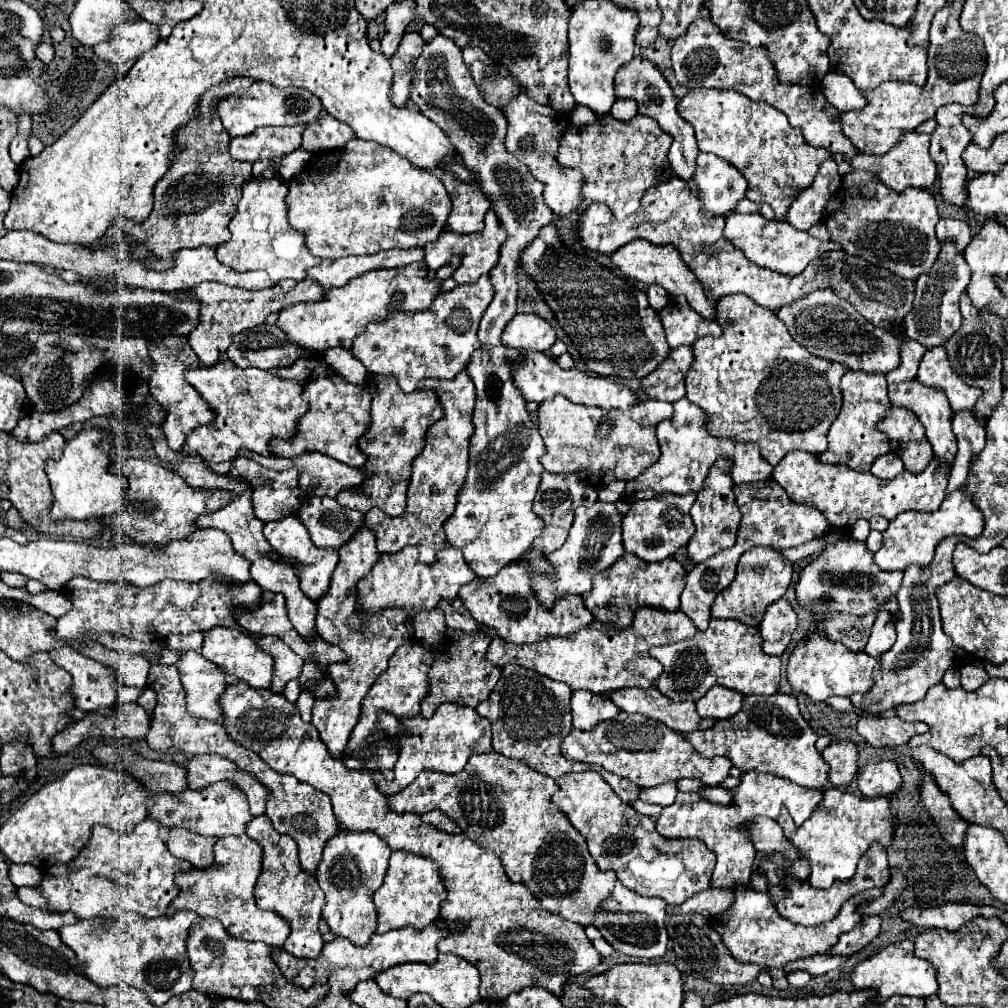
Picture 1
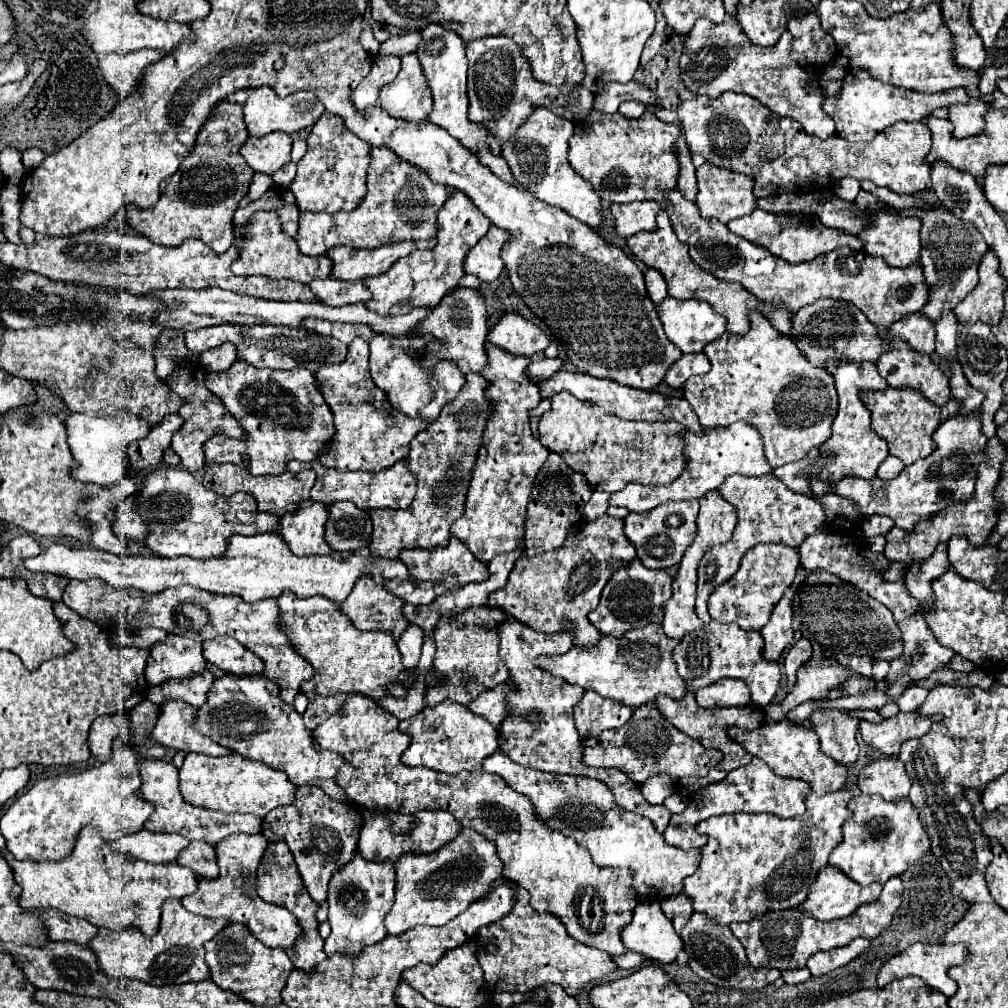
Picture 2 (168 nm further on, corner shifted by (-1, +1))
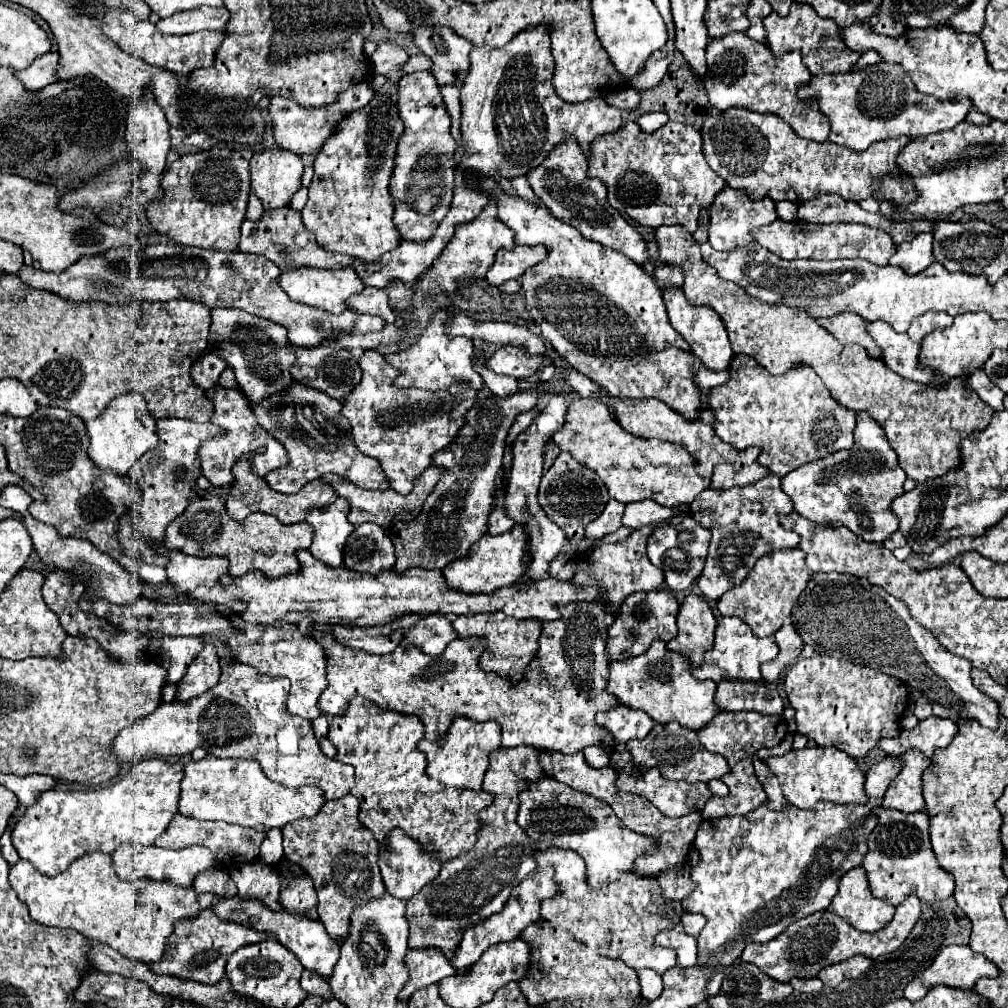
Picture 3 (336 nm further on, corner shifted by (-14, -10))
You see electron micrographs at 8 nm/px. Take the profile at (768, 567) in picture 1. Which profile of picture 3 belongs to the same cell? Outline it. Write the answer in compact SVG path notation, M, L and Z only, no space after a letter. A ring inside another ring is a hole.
M799 548L791 550L775 550L765 554L751 570L751 574L745 578L745 582L737 588L731 588L725 592L719 602L717 610L723 616L737 616L743 622L747 622L755 636L765 638L773 636L791 616L791 610L795 602L799 600L801 592L805 590L809 582L809 570L805 566L805 554Z

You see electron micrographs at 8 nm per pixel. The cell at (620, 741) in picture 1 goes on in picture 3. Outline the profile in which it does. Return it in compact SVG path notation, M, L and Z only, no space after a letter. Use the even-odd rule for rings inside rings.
M669 722L663 726L653 726L651 732L647 734L647 738L643 740L631 740L627 742L627 750L633 758L633 768L637 770L637 774L641 776L643 772L647 772L649 768L659 768L661 774L669 780L685 780L685 782L709 782L713 778L721 778L723 774L729 772L727 760L721 754L711 754L709 750L705 750L699 740L697 734L693 730L687 730L683 726L679 726L679 722Z

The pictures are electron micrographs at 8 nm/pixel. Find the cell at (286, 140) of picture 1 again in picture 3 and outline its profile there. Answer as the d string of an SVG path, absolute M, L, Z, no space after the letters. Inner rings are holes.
M277 148L251 156L251 190L261 198L265 208L287 206L291 194L301 188L303 160L299 154Z

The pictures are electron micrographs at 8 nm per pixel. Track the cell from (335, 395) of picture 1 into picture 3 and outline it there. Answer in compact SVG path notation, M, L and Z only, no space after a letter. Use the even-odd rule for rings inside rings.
M365 350L363 356L359 358L359 368L363 372L361 382L349 392L349 396L343 402L343 414L351 422L351 434L355 440L355 446L359 448L361 454L371 456L379 460L381 470L385 472L385 478L397 494L409 494L413 488L415 478L431 466L431 456L439 450L443 450L459 432L463 426L463 414L475 404L475 390L467 390L467 386L451 386L451 390L399 390L397 386L391 386L395 378L395 370L387 366L385 358L377 350Z

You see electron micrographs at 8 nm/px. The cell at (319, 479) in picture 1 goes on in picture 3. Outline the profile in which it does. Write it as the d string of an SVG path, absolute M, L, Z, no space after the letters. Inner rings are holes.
M429 466L429 468L415 480L413 492L407 494L407 496L395 494L393 490L365 490L365 488L361 488L361 486L357 486L357 484L353 484L353 482L347 482L345 478L339 478L339 476L335 476L335 474L321 476L321 480L329 482L331 486L335 486L335 488L337 488L337 494L343 496L345 500L349 500L349 504L351 504L353 510L349 510L347 520L349 520L351 524L359 526L359 524L363 524L363 522L373 522L373 524L379 524L379 526L383 526L383 528L391 528L393 522L395 522L395 518L397 518L399 522L409 522L411 518L415 518L415 514L419 514L425 498L427 498L427 496L431 494L431 490L435 488L435 482L439 480L439 474L441 474L439 468Z

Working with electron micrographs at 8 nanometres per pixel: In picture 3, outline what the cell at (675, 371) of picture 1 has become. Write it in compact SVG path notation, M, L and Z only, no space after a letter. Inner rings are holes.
M701 368L697 374L695 374L695 384L701 388L701 390L709 390L709 388L715 388L715 386L721 386L729 380L729 372L715 372L715 370L707 370L707 368Z

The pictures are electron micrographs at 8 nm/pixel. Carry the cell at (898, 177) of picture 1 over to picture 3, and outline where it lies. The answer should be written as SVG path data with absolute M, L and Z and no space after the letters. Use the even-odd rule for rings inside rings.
M731 108L731 110L719 112L719 114L707 116L703 122L701 134L703 134L703 156L705 156L707 164L711 166L711 170L715 170L731 188L747 190L751 200L769 196L773 202L789 200L789 202L801 204L801 202L815 198L821 192L827 192L827 194L839 194L841 198L855 200L855 202L859 202L863 198L875 198L875 200L887 198L889 202L895 202L897 206L905 208L919 196L919 192L913 184L913 178L907 172L899 170L899 164L897 164L897 156L911 142L911 138L907 138L907 136L875 142L875 146L869 146L865 152L855 152L855 150L843 148L833 142L819 144L813 140L799 138L791 130L791 126L787 126L787 122L783 122L779 116L769 114L769 112L751 112L751 110L743 110L743 108ZM875 182L879 182L877 192L873 190Z

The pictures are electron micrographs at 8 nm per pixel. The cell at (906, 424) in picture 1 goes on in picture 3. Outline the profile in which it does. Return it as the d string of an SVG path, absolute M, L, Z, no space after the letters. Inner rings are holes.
M659 226L655 230L655 240L659 260L683 270L685 284L681 290L687 300L695 306L709 306L721 316L729 328L735 354L749 354L771 374L783 374L799 362L811 366L839 404L855 412L865 410L881 424L907 478L925 482L957 466L961 440L975 430L983 430L991 420L993 410L973 390L967 390L961 380L951 378L947 390L931 390L931 386L907 382L899 378L899 374L887 370L881 360L871 358L863 346L835 342L835 338L831 338L831 334L827 334L805 310L787 306L785 302L765 304L751 298L733 282L719 282L717 270L703 262L699 242L681 226Z

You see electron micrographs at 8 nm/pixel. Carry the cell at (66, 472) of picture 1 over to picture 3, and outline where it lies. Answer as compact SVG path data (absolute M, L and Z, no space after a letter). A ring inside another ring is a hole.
M127 392L115 398L101 416L87 422L87 436L89 436L89 458L101 470L111 470L119 476L129 476L137 458L141 458L147 450L159 444L157 436L157 422L149 414L143 396L139 392Z

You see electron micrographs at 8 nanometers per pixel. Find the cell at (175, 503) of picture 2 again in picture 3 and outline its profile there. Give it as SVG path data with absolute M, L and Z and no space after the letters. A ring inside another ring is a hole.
M205 490L195 492L189 498L189 506L181 516L177 516L167 526L165 548L181 550L193 556L221 556L229 560L229 576L243 576L251 570L261 570L269 578L281 578L299 570L295 550L309 548L311 544L311 526L307 522L299 524L281 524L277 518L271 518L261 512L249 514L245 520L231 520L225 512L223 500Z

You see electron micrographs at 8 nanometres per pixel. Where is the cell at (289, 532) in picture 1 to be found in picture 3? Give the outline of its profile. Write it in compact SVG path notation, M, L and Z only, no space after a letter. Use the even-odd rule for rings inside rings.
M337 498L333 504L325 508L315 508L307 512L305 522L313 528L313 542L309 552L315 560L331 566L341 568L343 566L343 546L353 524L347 522L347 500Z

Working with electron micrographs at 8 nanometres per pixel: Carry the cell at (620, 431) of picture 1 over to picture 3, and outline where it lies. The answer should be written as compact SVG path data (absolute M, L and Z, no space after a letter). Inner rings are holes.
M577 398L569 404L565 426L553 434L561 452L569 452L579 464L593 470L607 486L609 496L629 504L651 498L663 506L693 502L699 492L709 488L709 478L697 474L697 460L683 446L655 438L635 438L623 430L601 402Z

